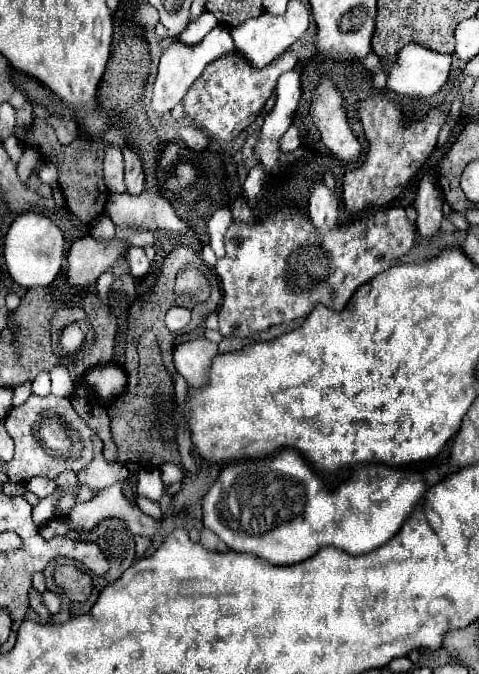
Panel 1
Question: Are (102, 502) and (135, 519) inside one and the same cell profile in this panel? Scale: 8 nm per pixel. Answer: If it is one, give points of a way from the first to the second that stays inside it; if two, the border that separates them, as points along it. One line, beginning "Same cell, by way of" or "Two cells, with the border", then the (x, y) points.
Same cell, by way of (119, 505)

